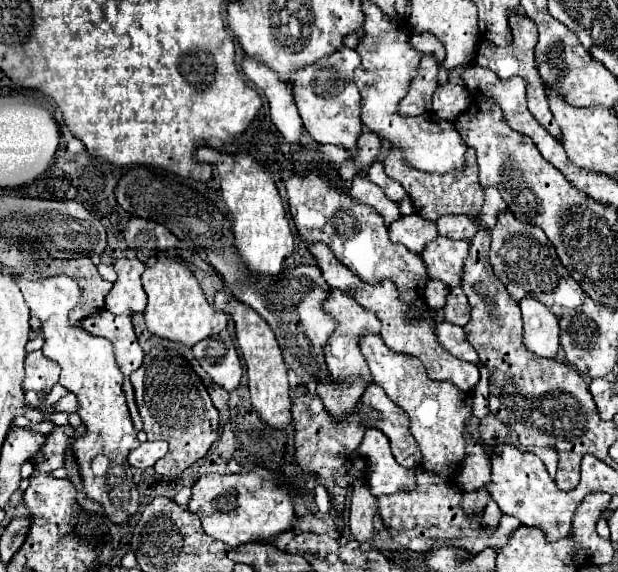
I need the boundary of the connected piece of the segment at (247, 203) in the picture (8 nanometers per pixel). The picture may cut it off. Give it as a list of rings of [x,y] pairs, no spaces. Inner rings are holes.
[[[210,147],[200,148],[197,160],[217,166],[221,192],[227,206],[227,218],[231,220],[235,250],[247,272],[253,276],[279,276],[283,272],[285,258],[293,254],[293,232],[289,228],[281,196],[269,172],[261,168],[253,156],[218,154],[216,149]]]

